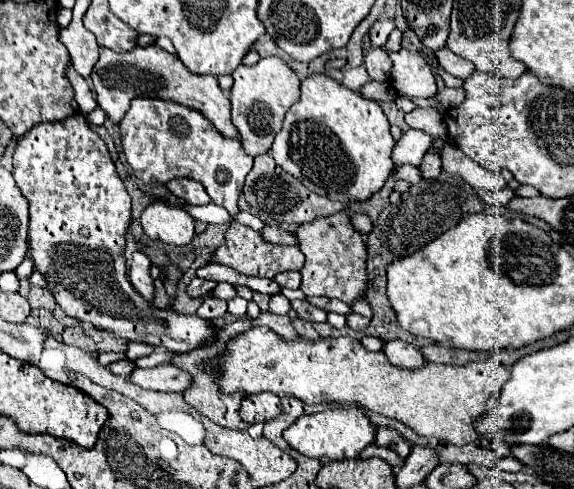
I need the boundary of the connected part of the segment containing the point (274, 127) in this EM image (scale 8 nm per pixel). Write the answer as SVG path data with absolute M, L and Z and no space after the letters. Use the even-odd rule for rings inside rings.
M279 57L259 59L259 63L253 67L239 65L233 71L233 79L235 83L231 89L231 115L233 115L233 125L241 135L241 143L251 157L267 153L273 145L273 137L283 125L287 109L299 101L301 81L295 75L295 71Z

